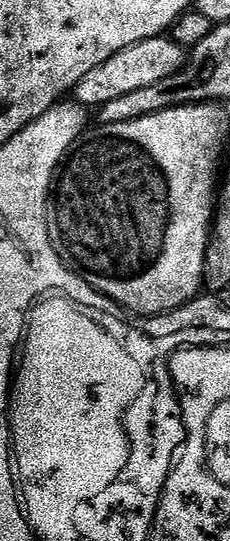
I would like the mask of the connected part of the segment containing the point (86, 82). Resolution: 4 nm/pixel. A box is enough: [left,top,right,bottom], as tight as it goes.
[71,35,183,107]

